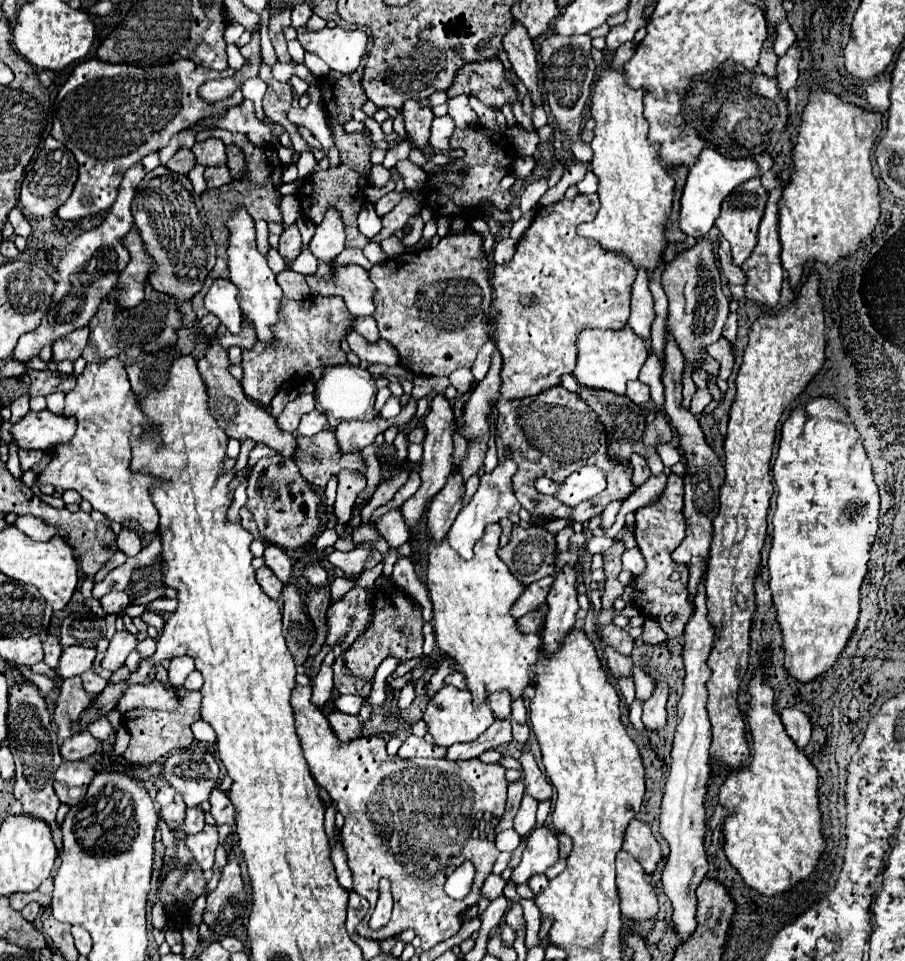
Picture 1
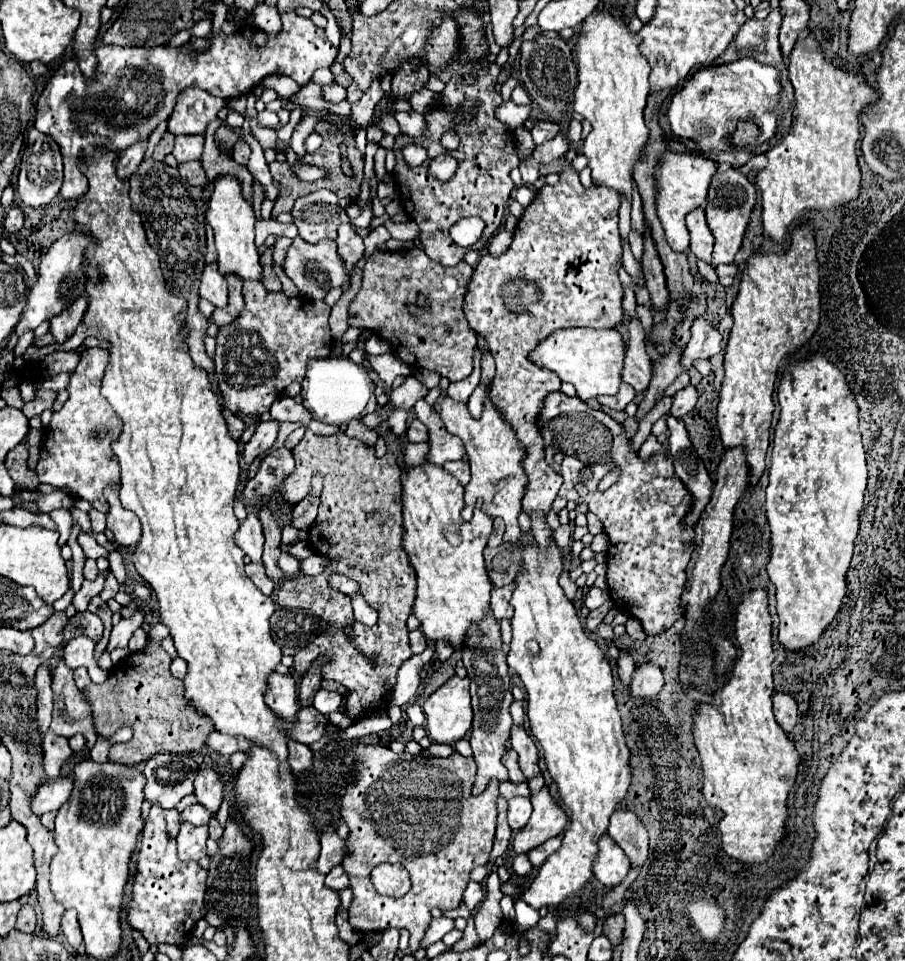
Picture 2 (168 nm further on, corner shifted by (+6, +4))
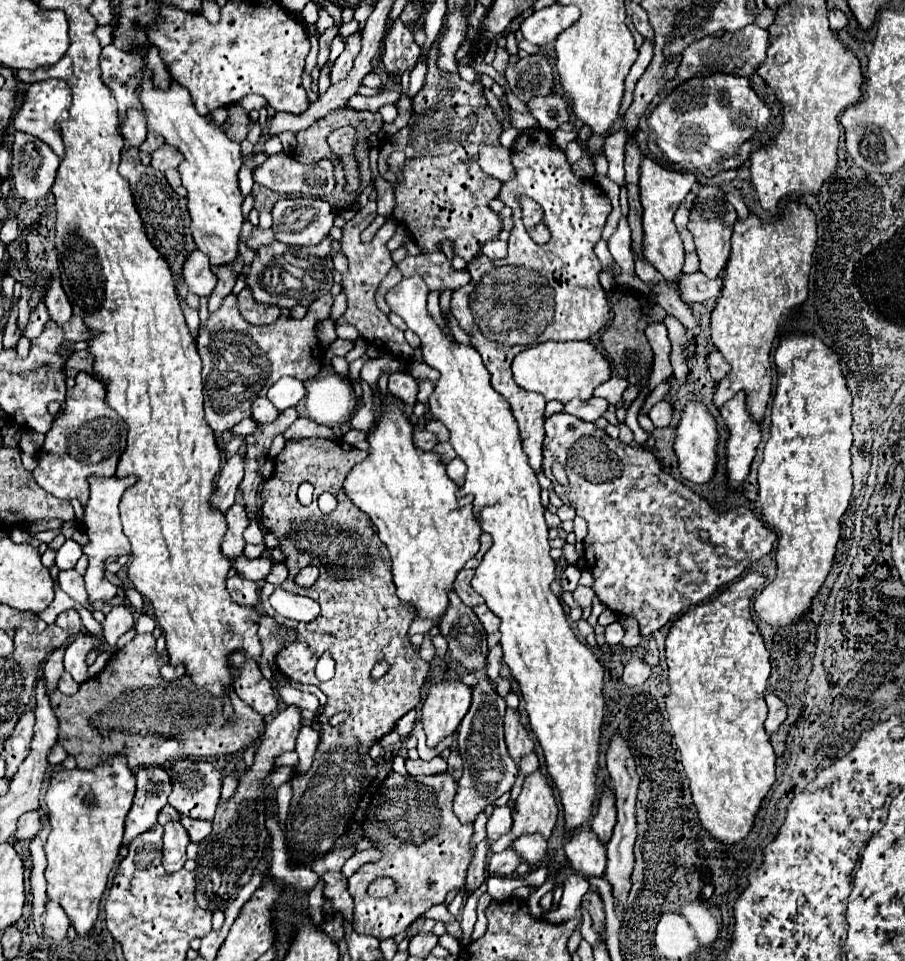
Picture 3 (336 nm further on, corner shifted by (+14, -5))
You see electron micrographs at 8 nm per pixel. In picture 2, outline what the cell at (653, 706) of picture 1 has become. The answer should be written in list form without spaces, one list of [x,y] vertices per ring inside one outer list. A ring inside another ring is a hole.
[[[644,662],[634,670],[630,684],[630,692],[634,698],[656,696],[662,688],[664,688],[664,676],[656,664]]]

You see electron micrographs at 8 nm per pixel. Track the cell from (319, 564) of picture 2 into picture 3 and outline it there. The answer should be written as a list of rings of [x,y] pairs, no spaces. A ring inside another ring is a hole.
[[[272,563],[270,573],[266,575],[266,581],[272,583],[272,585],[276,585],[276,587],[280,587],[280,585],[286,581],[286,577],[288,577],[286,565],[284,565],[284,563]]]

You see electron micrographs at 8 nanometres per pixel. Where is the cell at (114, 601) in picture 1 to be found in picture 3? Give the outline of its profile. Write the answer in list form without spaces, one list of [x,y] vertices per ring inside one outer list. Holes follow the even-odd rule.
[[[88,477],[90,481],[90,499],[88,503],[84,505],[84,519],[82,519],[82,529],[84,533],[88,535],[88,543],[82,545],[82,551],[84,555],[88,555],[88,569],[84,573],[84,583],[86,583],[86,591],[88,591],[88,597],[92,601],[104,601],[108,603],[116,593],[116,585],[112,585],[104,573],[106,573],[106,557],[112,557],[112,555],[128,555],[131,553],[131,546],[126,539],[126,535],[122,533],[122,523],[120,523],[120,511],[118,511],[118,503],[124,495],[124,491],[128,487],[132,487],[136,483],[134,477]]]

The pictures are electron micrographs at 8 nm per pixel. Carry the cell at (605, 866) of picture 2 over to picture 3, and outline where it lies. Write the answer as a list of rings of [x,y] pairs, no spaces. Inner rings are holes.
[[[590,829],[576,831],[566,843],[564,853],[576,873],[584,877],[596,875],[600,877],[606,871],[606,849],[598,835]]]

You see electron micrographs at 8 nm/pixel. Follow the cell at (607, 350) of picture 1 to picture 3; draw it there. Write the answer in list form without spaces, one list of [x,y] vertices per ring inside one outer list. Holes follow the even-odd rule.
[[[564,341],[564,343],[540,343],[536,347],[520,351],[512,361],[514,381],[526,389],[544,395],[546,401],[562,401],[570,399],[590,399],[592,391],[610,379],[610,365],[606,363],[606,355],[592,347],[588,341]]]

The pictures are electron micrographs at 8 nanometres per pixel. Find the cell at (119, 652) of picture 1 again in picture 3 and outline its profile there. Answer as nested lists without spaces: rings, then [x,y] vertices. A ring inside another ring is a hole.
[[[114,607],[106,619],[102,621],[102,629],[104,629],[104,639],[110,647],[116,645],[118,637],[124,635],[126,631],[130,631],[134,627],[134,617],[132,611],[128,607]]]

